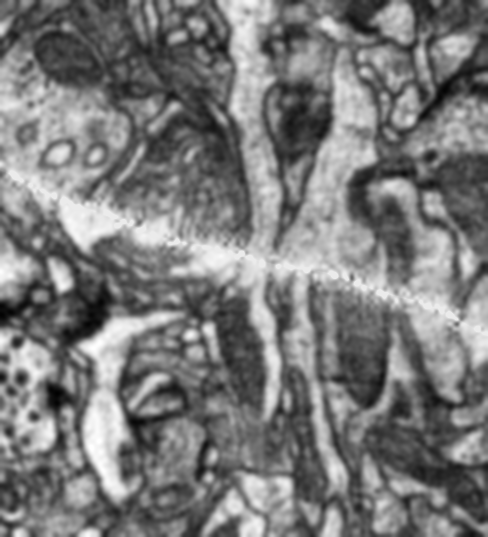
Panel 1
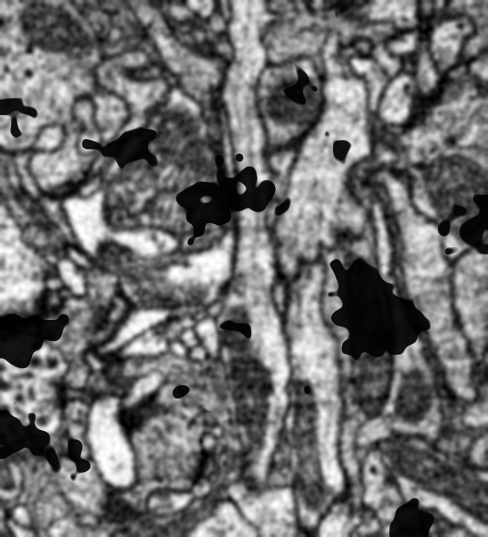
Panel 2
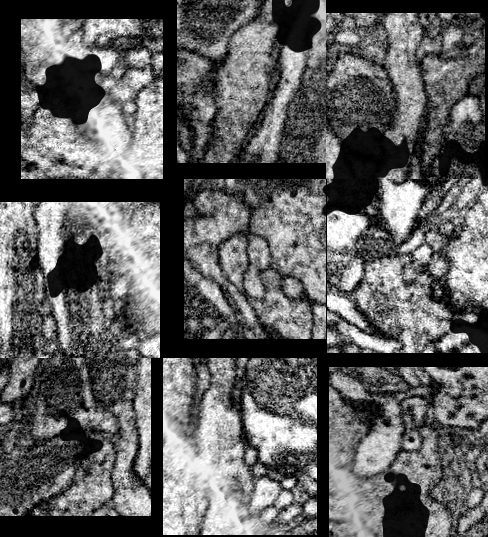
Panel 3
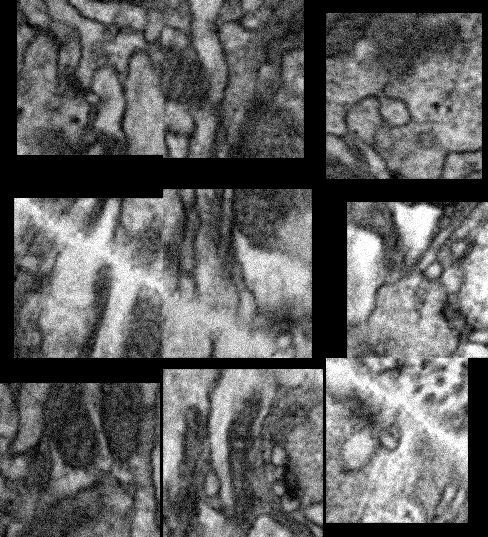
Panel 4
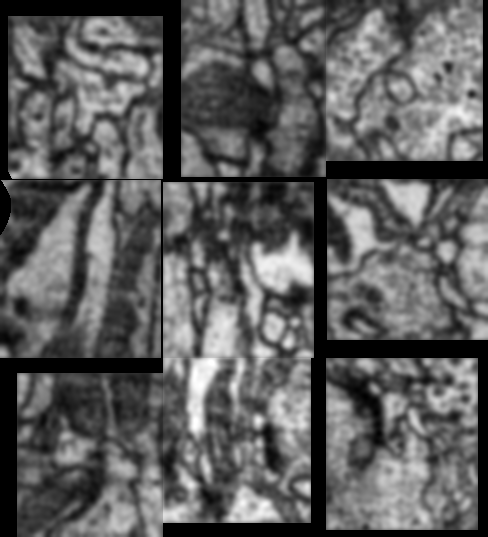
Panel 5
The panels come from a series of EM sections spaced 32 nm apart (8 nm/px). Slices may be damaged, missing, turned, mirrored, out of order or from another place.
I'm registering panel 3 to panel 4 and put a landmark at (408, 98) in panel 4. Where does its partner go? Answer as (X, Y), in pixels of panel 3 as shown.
(269, 235)

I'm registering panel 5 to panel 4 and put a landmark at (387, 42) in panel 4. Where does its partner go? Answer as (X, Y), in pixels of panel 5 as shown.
(390, 12)

